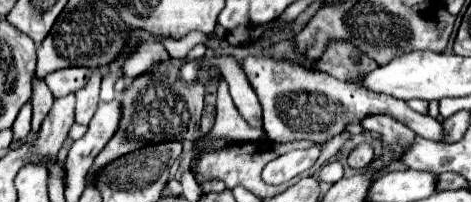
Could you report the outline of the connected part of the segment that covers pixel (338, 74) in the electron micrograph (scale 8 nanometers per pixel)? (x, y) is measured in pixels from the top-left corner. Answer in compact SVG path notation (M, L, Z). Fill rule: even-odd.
M330 43L326 53L316 63L318 71L324 71L340 81L358 79L358 83L374 67L376 63L366 55L360 55L360 51L356 51L356 47L352 47L350 43Z

